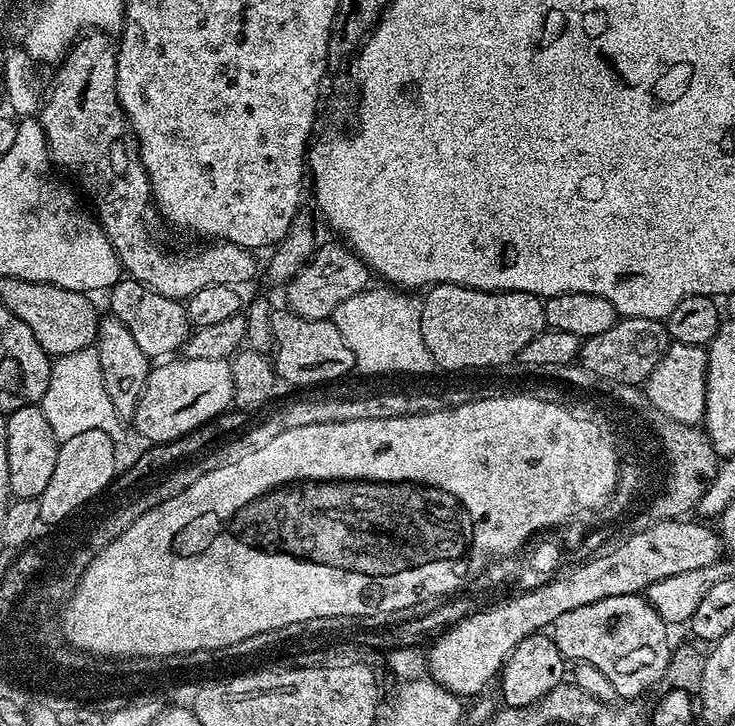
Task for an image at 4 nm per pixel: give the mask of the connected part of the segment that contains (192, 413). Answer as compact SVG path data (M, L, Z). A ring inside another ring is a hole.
M168 358L151 369L136 407L134 425L146 441L168 444L203 426L232 404L232 365L228 360ZM180 359L180 360L176 360Z

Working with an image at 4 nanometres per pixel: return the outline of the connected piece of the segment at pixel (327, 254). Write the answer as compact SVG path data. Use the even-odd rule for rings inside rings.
M321 243L312 254L312 259L298 270L298 274L288 281L286 291L288 291L287 307L296 315L311 320L327 320L332 315L332 311L346 298L364 291L369 287L370 269L347 243L324 244Z

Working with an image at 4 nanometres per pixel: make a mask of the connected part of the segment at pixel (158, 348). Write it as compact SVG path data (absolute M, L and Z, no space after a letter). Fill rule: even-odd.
M121 278L107 293L111 315L126 330L130 330L134 342L138 342L142 354L150 358L168 358L183 349L190 335L188 309L181 301L171 300L154 290L145 288L131 278ZM160 356L160 357L156 357Z

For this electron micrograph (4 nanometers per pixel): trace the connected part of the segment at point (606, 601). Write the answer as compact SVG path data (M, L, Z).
M622 594L614 598L602 598L602 602L590 602L590 606L578 606L578 610L570 610L566 614L562 614L557 618L550 629L552 641L558 646L558 650L562 653L565 661L579 662L582 664L589 664L595 666L597 670L602 670L602 674L606 674L606 678L610 678L610 686L614 686L617 697L623 696L640 696L647 688L652 688L657 683L658 685L663 681L664 671L668 665L668 659L672 657L673 645L668 644L668 632L670 632L669 625L665 624L664 619L659 616L654 610L654 606L649 604L643 595L637 594L631 596L630 594Z

